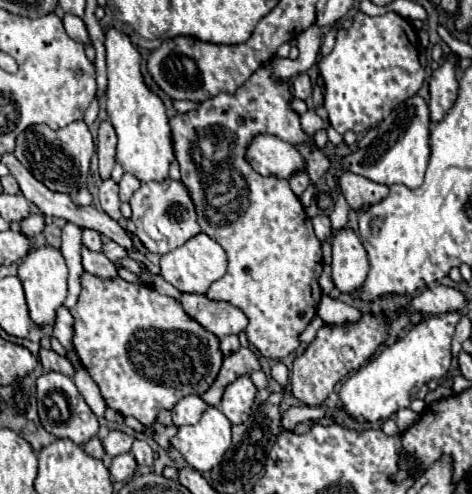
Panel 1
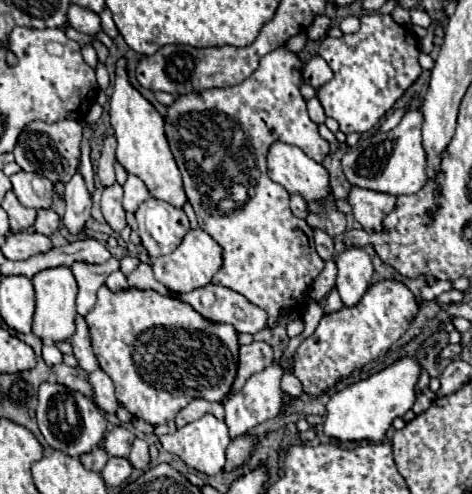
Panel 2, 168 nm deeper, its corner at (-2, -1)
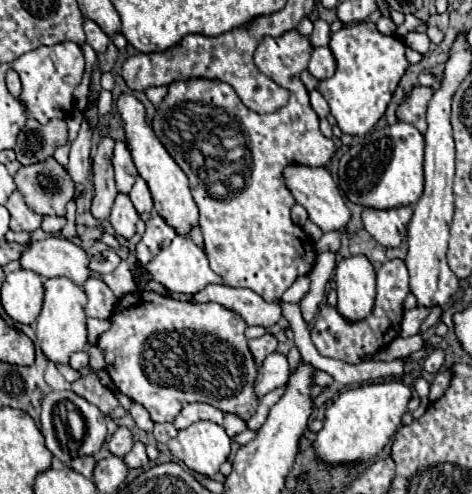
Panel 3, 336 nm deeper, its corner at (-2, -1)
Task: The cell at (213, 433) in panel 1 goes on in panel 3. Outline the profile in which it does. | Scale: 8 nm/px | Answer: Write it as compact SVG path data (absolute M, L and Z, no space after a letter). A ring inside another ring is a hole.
M205 420L179 430L179 434L167 442L167 448L193 472L215 476L219 472L219 466L229 456L231 438L227 436L223 426Z

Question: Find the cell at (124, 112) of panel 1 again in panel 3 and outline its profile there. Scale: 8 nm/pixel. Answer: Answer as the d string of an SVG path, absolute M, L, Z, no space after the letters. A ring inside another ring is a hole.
M121 94L117 98L117 110L119 110L121 122L123 122L125 142L131 152L133 164L135 164L139 176L147 182L147 186L151 190L151 196L155 202L155 212L159 216L163 216L177 230L177 234L189 234L189 230L199 222L199 212L191 198L191 190L189 190L185 172L169 156L169 152L163 148L163 144L159 144L159 138L155 136L151 124L147 124L147 120L145 120L145 106L135 96Z

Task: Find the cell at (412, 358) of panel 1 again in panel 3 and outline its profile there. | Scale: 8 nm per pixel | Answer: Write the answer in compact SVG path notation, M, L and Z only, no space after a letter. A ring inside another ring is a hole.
M399 380L383 384L363 384L353 390L341 392L325 410L323 430L317 434L317 454L329 464L363 462L377 456L391 436L401 426L401 416L407 412L411 398L409 386Z

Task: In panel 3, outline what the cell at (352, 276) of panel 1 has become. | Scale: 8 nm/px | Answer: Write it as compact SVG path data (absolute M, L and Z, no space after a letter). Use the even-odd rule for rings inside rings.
M351 256L337 264L337 310L347 320L365 318L375 300L375 270L367 256Z

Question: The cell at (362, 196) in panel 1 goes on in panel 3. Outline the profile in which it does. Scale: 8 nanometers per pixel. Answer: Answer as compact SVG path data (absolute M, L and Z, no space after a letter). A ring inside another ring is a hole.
M399 206L399 208L389 208L389 210L363 208L361 216L363 216L365 230L379 244L397 248L405 238L405 230L413 216L413 210L409 206Z

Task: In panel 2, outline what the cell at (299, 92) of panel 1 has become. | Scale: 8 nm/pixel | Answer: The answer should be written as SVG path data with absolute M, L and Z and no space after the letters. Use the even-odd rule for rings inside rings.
M313 56L313 58L305 64L305 68L303 68L303 80L305 80L307 84L311 84L315 90L317 90L319 86L327 84L327 82L331 80L331 76L333 76L333 72L331 72L329 64L327 64L321 56Z

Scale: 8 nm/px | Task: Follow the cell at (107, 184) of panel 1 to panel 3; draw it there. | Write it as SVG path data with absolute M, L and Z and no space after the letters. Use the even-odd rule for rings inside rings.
M117 194L115 204L111 208L111 214L109 214L109 222L115 228L115 232L121 234L123 238L131 238L135 234L135 222L137 220L139 220L139 214L133 208L129 196Z

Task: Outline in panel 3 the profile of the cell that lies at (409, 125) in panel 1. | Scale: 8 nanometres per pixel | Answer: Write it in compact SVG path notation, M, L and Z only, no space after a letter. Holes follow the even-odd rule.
M397 122L355 138L339 160L341 190L359 206L397 208L415 204L423 192L423 146L423 134L407 122Z

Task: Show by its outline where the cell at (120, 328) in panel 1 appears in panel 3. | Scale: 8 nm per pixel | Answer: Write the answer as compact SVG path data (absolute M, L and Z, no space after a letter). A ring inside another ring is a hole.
M139 290L117 300L109 322L111 328L97 338L97 346L105 356L105 370L119 392L147 408L153 422L173 422L187 402L205 402L221 412L233 412L245 420L255 414L257 398L253 394L253 380L257 368L243 334L247 326L235 312L225 310L215 302L179 302L171 296Z

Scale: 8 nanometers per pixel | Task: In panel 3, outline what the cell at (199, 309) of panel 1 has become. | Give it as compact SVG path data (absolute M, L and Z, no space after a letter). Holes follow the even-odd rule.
M209 284L197 294L193 294L191 302L205 304L205 302L217 302L223 304L223 308L231 308L231 312L239 314L247 326L263 326L271 328L275 326L283 312L277 302L269 304L259 294L247 288L229 288L225 284Z

